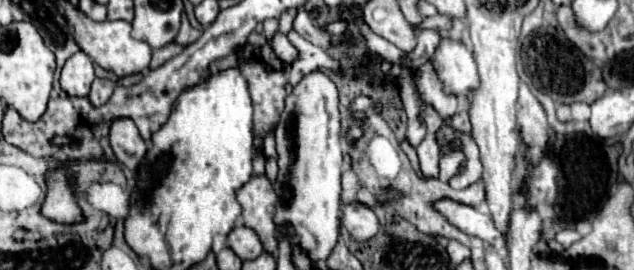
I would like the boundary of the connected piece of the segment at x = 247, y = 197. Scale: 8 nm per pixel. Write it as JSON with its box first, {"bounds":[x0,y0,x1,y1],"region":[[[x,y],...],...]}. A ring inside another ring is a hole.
{"bounds":[238,178,280,254],"region":[[[252,178],[246,186],[242,186],[242,190],[238,190],[238,202],[242,206],[242,224],[258,234],[264,252],[274,254],[280,238],[278,226],[274,222],[276,194],[268,178]]]}

